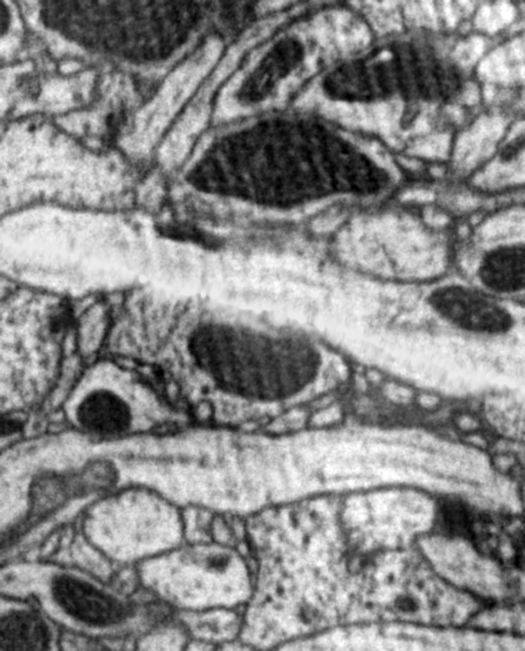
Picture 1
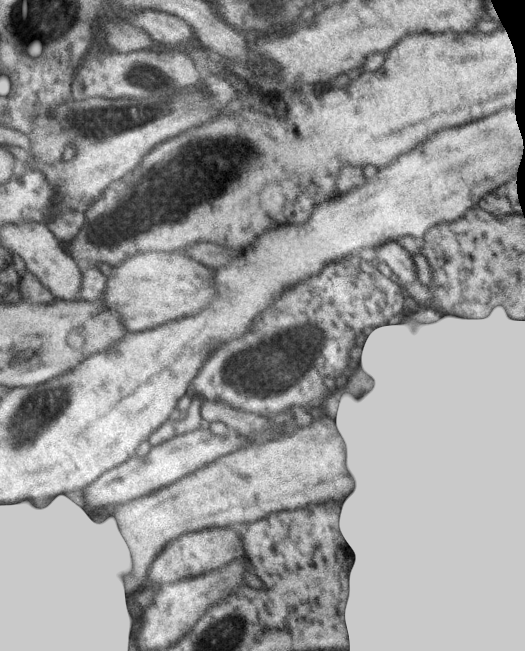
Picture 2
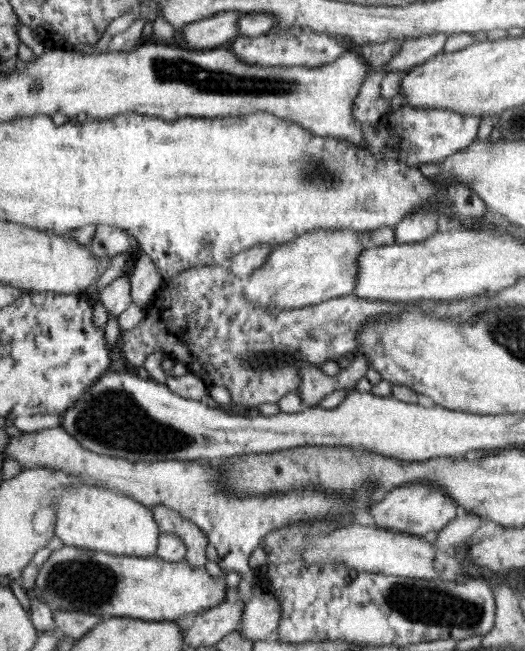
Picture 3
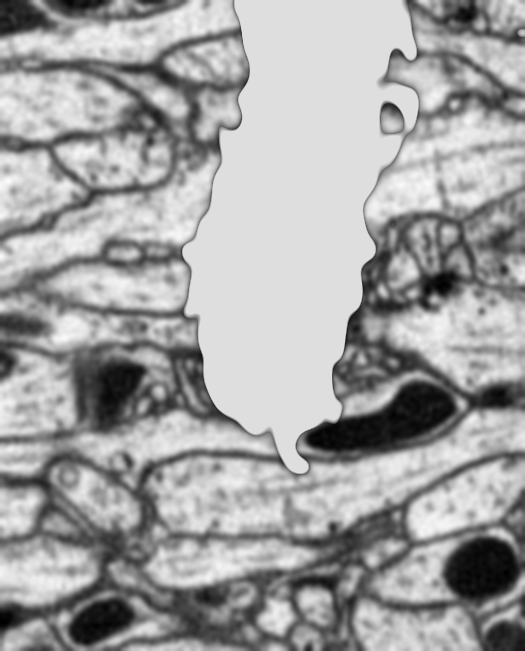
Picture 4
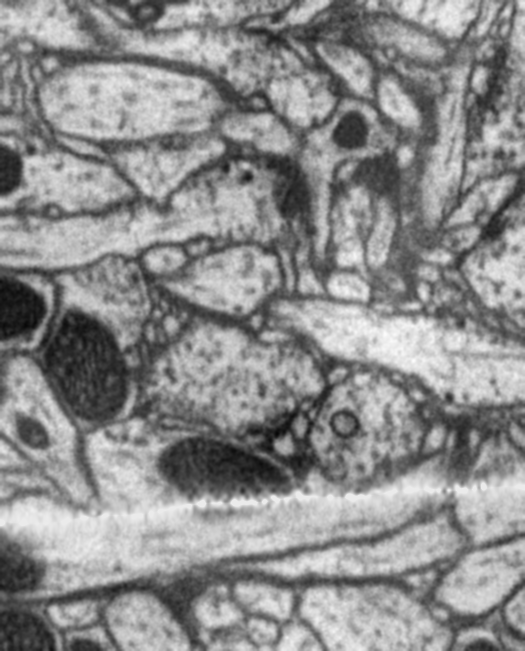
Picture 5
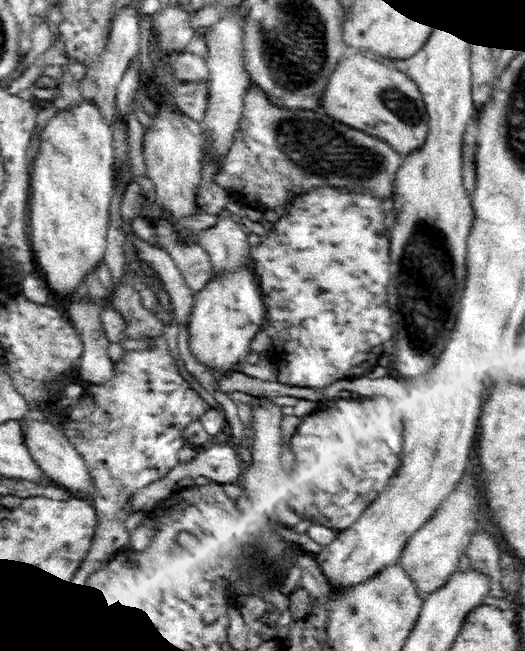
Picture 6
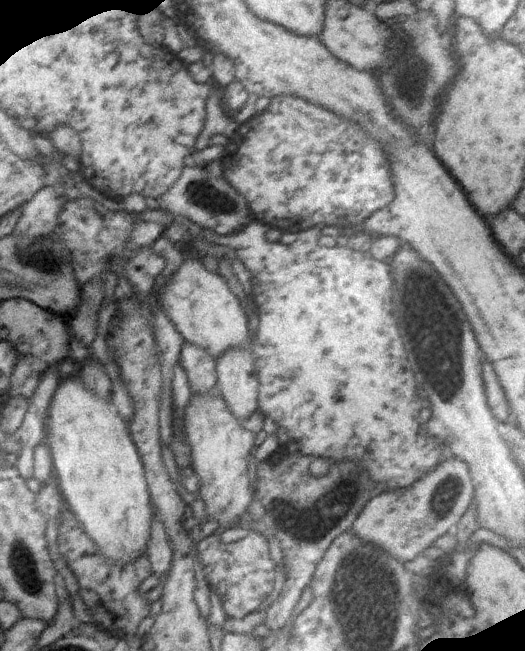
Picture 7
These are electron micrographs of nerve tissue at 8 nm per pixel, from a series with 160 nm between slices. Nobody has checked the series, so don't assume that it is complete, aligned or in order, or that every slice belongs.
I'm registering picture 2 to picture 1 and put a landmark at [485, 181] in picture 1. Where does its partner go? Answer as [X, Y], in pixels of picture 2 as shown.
[9, 265]

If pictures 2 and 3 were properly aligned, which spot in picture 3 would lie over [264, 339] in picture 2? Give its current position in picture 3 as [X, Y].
[265, 339]

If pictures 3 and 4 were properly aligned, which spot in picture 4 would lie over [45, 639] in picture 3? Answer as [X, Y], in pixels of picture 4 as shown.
[504, 620]

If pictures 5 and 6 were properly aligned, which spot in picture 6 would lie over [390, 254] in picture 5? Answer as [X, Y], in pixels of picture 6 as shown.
[177, 441]

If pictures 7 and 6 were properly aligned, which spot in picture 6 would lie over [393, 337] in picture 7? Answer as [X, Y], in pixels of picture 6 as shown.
[391, 270]

